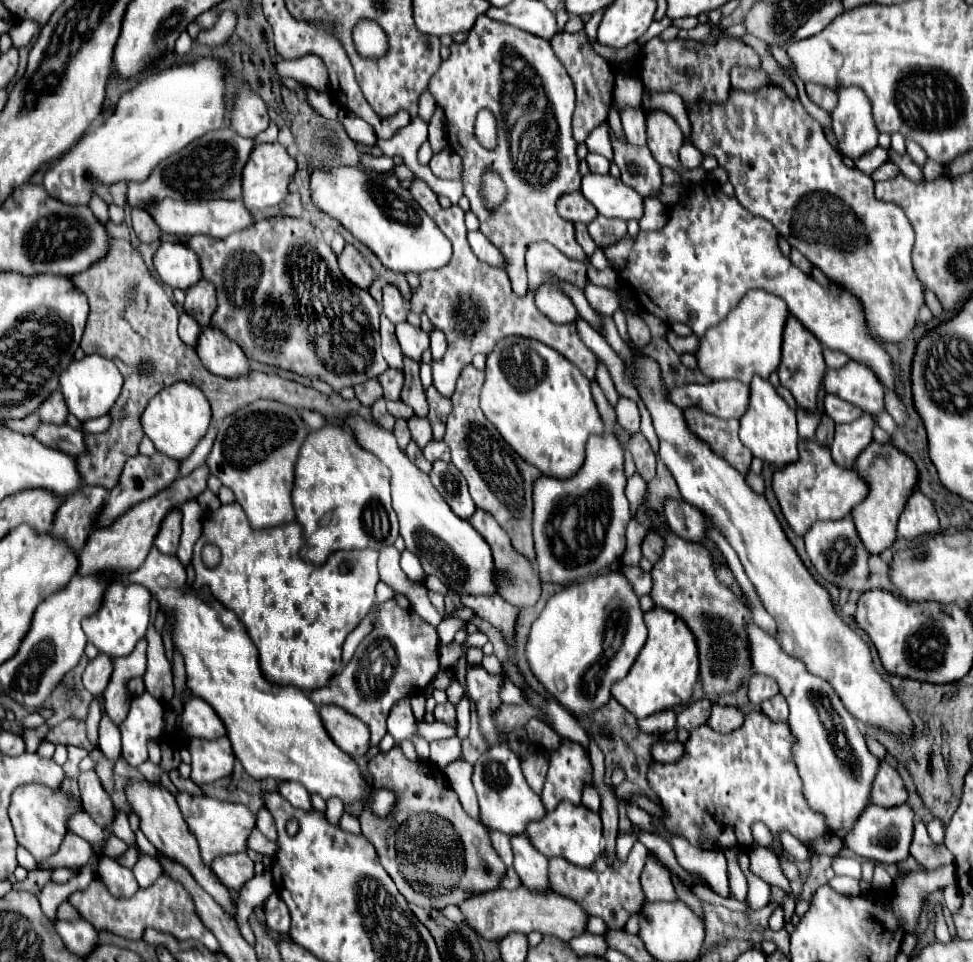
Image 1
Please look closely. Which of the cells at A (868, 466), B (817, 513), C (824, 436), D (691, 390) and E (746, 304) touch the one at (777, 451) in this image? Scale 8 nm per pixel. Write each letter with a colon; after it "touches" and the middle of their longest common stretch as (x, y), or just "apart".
A: apart
B: touches (793, 461)
C: apart
D: touches (748, 402)
E: touches (757, 376)

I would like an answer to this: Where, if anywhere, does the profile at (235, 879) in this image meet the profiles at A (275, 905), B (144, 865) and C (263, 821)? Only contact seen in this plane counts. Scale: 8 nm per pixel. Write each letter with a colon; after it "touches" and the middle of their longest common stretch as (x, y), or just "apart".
A: apart
B: apart
C: apart

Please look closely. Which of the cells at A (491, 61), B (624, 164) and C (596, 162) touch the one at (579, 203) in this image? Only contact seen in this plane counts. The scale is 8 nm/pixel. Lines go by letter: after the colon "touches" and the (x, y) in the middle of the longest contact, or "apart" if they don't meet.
A: touches (557, 209)
B: apart
C: apart

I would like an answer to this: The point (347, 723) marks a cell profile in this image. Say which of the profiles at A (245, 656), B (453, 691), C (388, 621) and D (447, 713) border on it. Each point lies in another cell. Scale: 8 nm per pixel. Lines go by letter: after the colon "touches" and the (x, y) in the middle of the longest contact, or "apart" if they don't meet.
A: touches (331, 737)
B: apart
C: touches (350, 714)
D: apart

